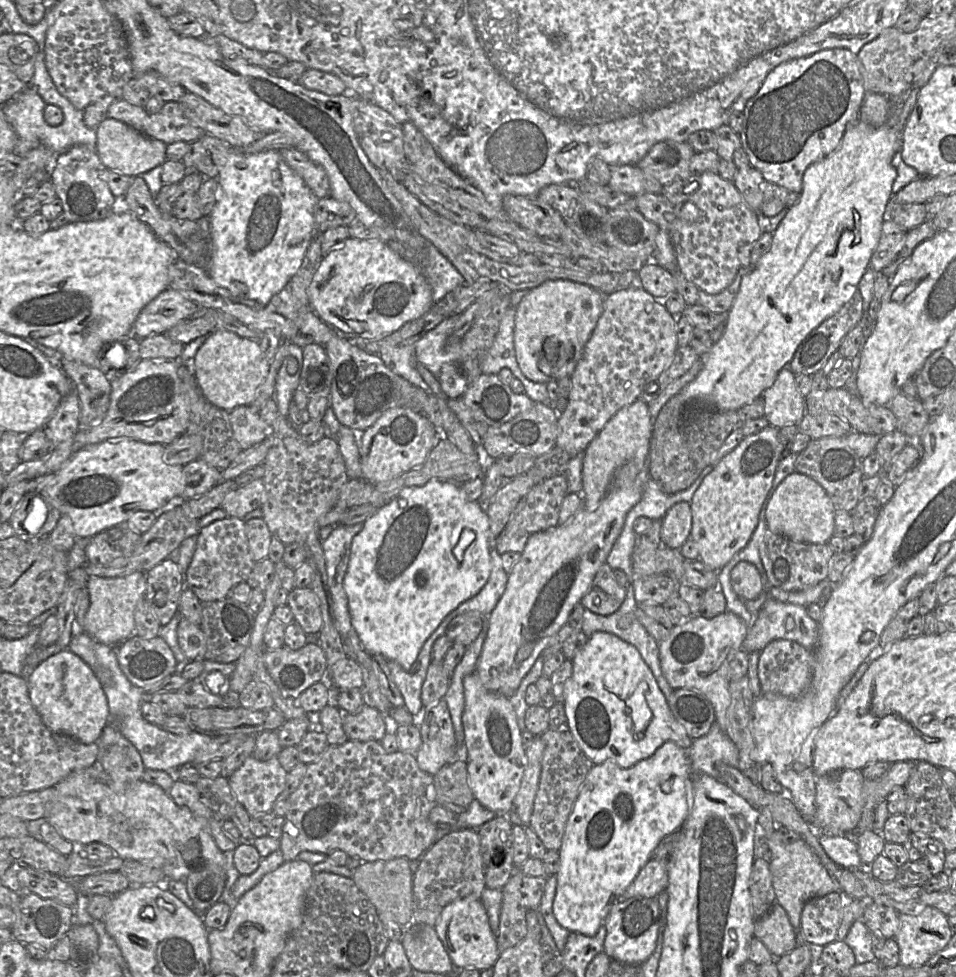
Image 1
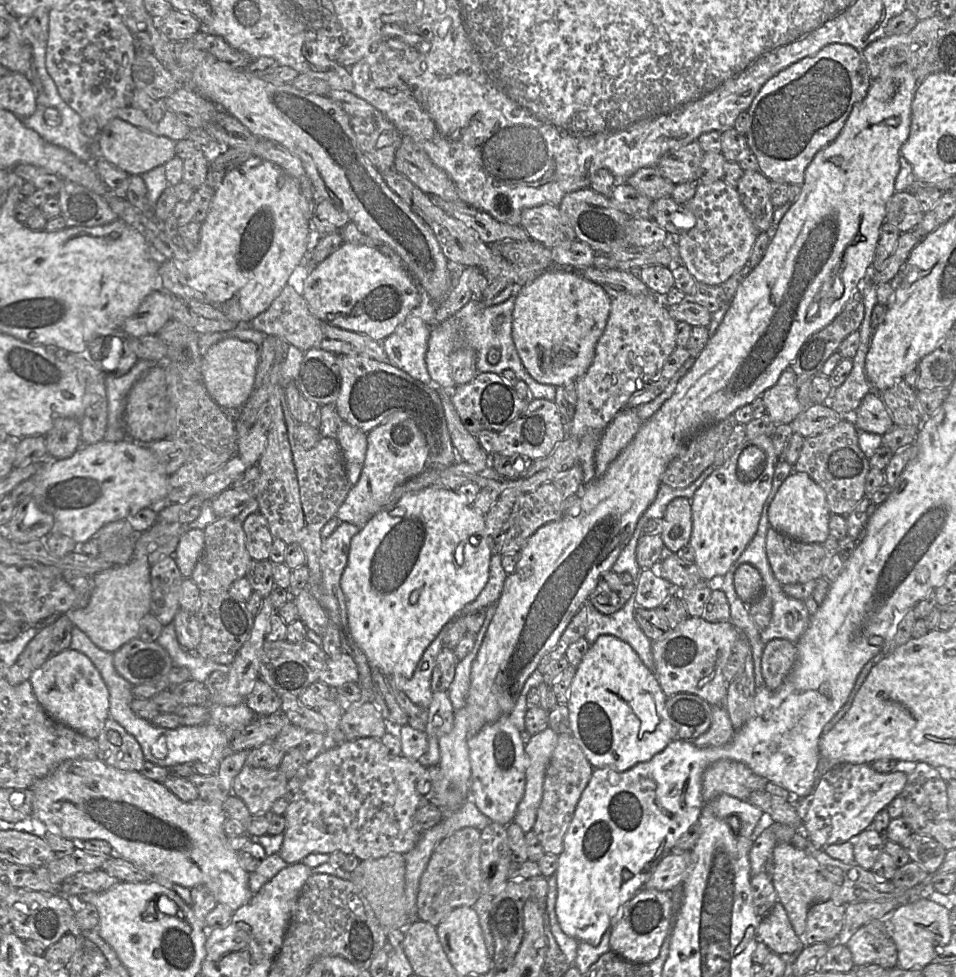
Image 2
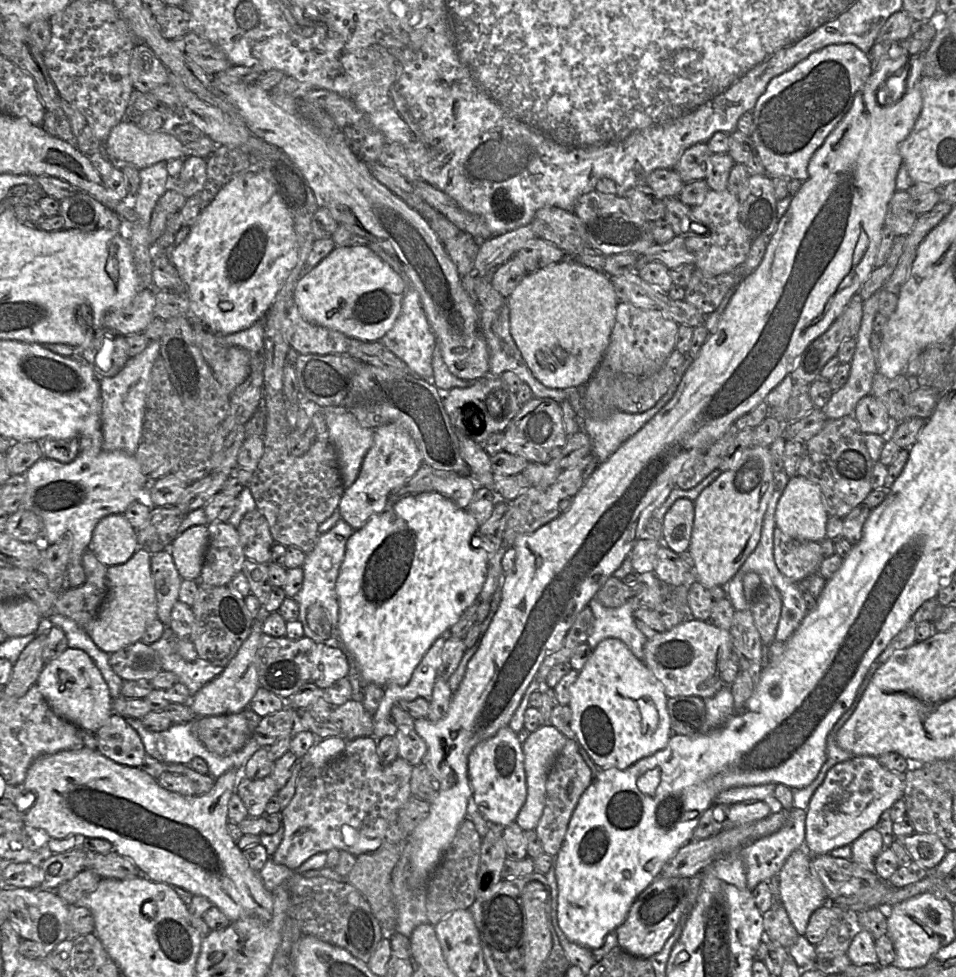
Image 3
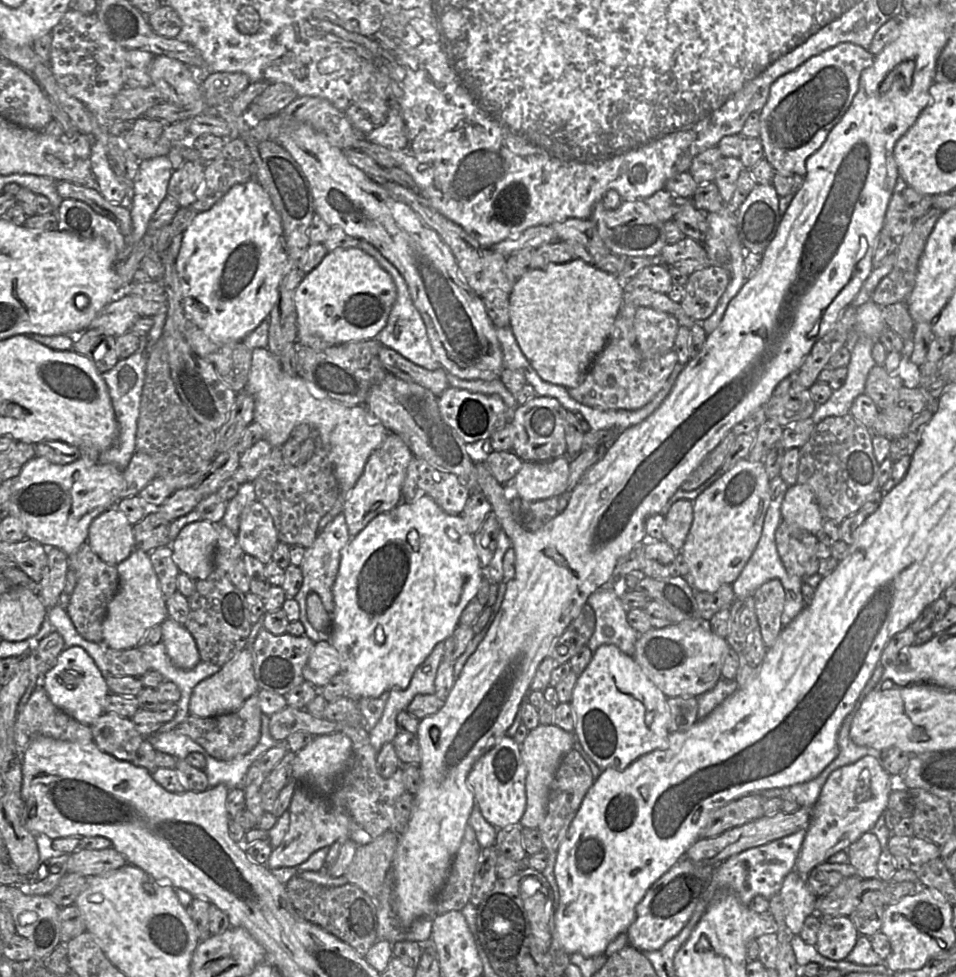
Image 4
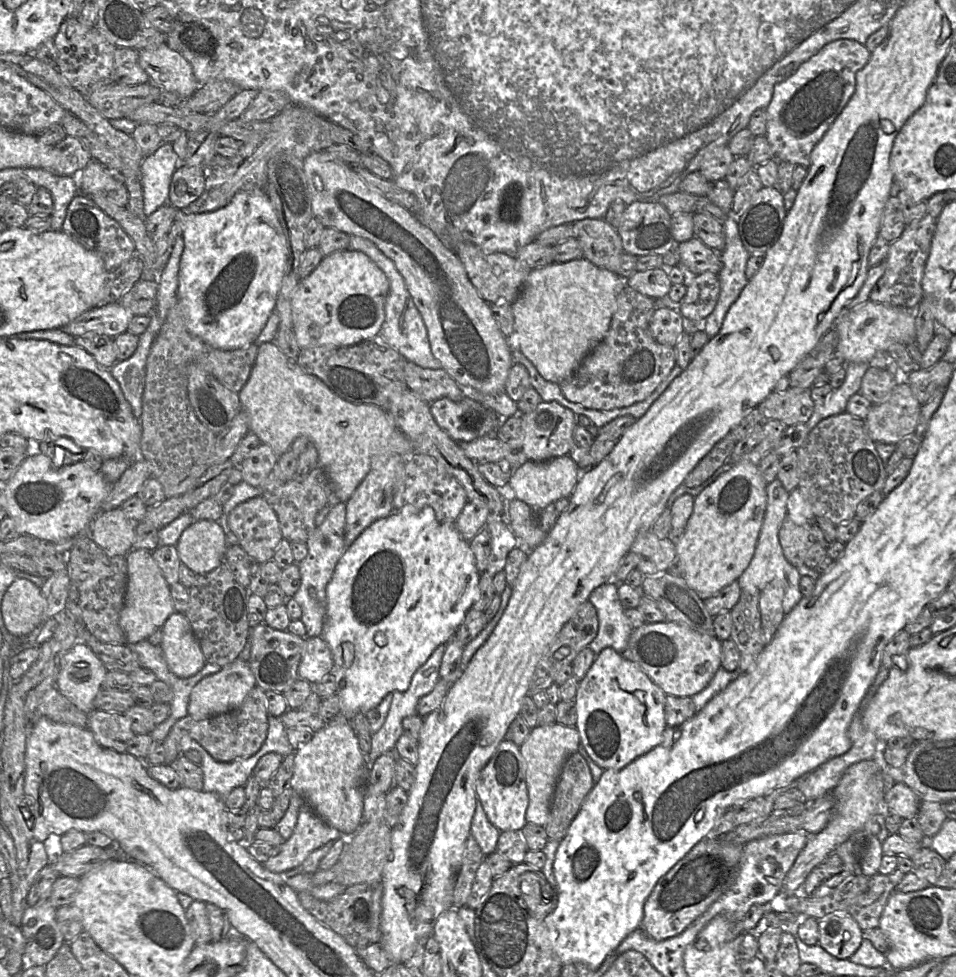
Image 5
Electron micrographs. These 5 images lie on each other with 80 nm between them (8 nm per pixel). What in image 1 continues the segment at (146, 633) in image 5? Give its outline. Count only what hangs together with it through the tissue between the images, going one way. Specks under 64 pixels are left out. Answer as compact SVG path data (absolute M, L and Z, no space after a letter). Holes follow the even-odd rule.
M133 572L121 577L90 576L87 588L90 605L83 621L83 630L94 640L108 646L118 646L135 633L134 613L146 591L146 574Z

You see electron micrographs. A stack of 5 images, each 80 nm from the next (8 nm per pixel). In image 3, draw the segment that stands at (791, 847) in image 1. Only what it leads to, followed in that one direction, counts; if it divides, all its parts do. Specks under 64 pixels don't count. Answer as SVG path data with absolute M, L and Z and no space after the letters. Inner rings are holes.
M805 849L794 851L785 861L777 881L780 902L800 936L803 936L811 914L828 903L824 886L811 865Z

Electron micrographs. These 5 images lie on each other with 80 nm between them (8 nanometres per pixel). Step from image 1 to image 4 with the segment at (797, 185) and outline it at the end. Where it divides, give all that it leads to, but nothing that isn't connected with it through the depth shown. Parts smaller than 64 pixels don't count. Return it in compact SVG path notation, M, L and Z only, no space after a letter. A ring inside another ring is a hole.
M840 43L810 58L797 69L783 75L770 88L766 104L760 111L760 135L764 158L775 172L783 175L806 175L806 161L826 141L856 95L862 73L874 63L875 56L853 43Z

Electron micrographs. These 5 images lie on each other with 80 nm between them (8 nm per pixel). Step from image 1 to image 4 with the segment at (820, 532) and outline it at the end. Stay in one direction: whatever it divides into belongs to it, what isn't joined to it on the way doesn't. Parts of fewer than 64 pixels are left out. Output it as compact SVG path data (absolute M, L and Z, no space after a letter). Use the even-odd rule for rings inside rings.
M796 483L787 489L781 504L784 522L792 524L816 535L823 517L811 486Z

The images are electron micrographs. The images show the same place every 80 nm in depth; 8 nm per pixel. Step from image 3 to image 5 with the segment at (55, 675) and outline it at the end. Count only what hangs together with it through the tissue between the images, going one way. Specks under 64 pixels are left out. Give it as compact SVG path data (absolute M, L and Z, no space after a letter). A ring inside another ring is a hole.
M77 642L64 655L56 688L85 714L92 712L107 670L90 647Z

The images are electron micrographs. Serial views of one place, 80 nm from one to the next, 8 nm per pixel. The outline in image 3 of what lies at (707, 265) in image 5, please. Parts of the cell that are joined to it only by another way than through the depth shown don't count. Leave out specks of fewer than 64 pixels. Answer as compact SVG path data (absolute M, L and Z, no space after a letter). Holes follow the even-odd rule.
M675 236L666 244L653 244L644 253L637 255L647 261L661 262L668 269L695 265L695 256L686 248L685 238L682 236Z

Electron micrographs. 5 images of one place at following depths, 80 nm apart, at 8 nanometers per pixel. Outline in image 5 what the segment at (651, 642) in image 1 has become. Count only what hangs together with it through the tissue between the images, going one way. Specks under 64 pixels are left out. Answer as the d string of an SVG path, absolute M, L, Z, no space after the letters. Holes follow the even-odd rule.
M612 580L606 582L593 590L588 599L598 615L598 633L589 644L596 656L607 647L624 654L633 631L619 600L618 585Z

